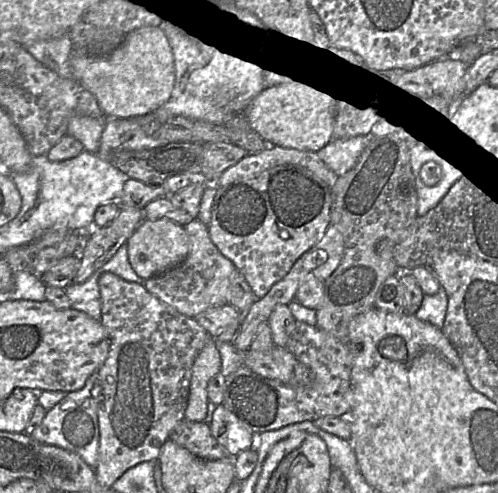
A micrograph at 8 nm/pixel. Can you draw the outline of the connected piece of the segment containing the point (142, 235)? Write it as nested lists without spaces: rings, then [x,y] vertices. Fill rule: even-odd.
[[[168,218],[144,220],[127,243],[131,266],[144,280],[163,274],[182,263],[190,249],[189,237],[184,226]]]

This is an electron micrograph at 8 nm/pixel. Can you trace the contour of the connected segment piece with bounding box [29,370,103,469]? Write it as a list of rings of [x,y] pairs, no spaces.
[[[99,370],[92,374],[85,386],[68,393],[51,410],[47,411],[41,425],[29,435],[35,440],[78,454],[87,465],[96,468],[99,457],[100,430],[98,407],[103,399],[103,387]]]

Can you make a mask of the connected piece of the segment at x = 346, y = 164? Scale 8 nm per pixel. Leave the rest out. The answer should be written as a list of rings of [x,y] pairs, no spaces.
[[[370,136],[333,138],[317,154],[338,176],[351,170],[372,140]]]

